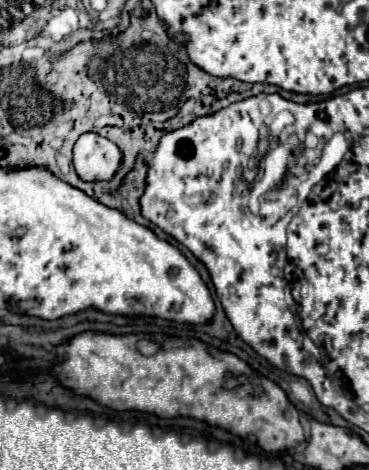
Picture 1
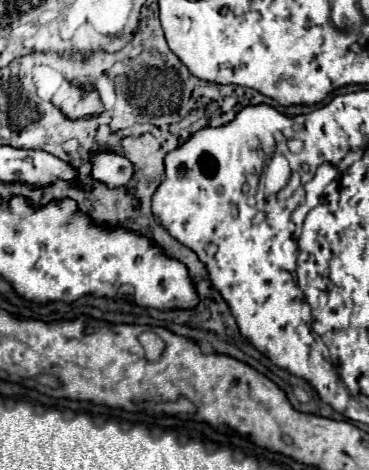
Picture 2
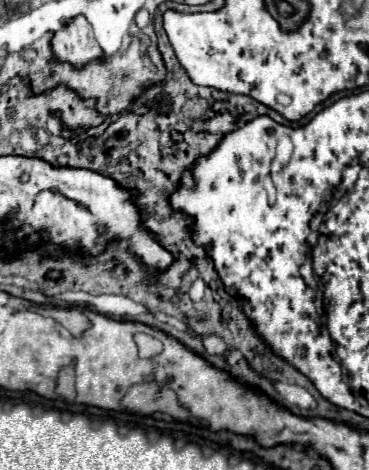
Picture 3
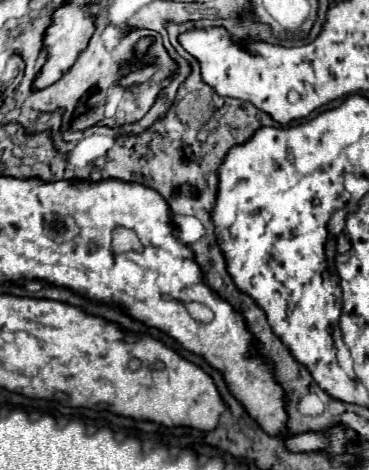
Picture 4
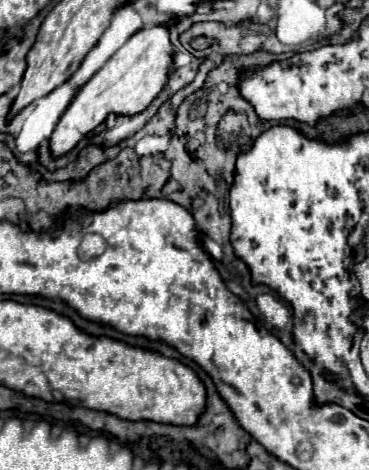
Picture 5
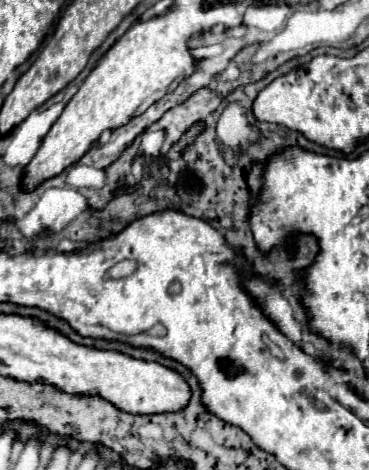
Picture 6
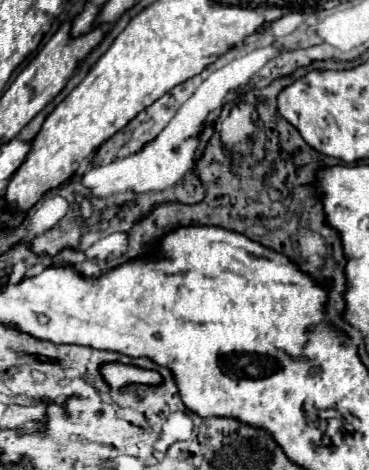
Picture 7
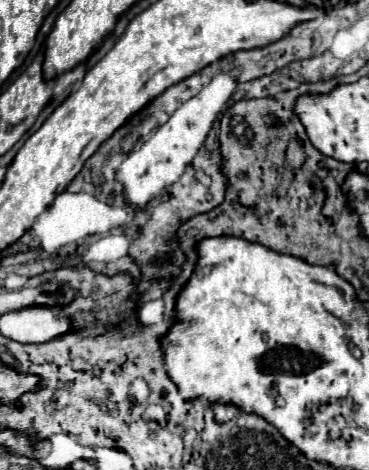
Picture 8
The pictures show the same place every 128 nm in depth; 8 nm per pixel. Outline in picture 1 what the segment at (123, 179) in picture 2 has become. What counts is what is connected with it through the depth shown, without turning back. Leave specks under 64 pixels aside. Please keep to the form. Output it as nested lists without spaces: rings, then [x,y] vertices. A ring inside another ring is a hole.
[[[90,134],[80,136],[80,142],[74,146],[74,168],[76,174],[80,176],[80,180],[86,182],[108,182],[114,178],[114,174],[118,172],[120,164],[122,164],[122,152],[116,144],[102,142],[98,140],[90,140]],[[112,144],[112,148],[110,148]],[[106,146],[108,150],[106,150]]]

